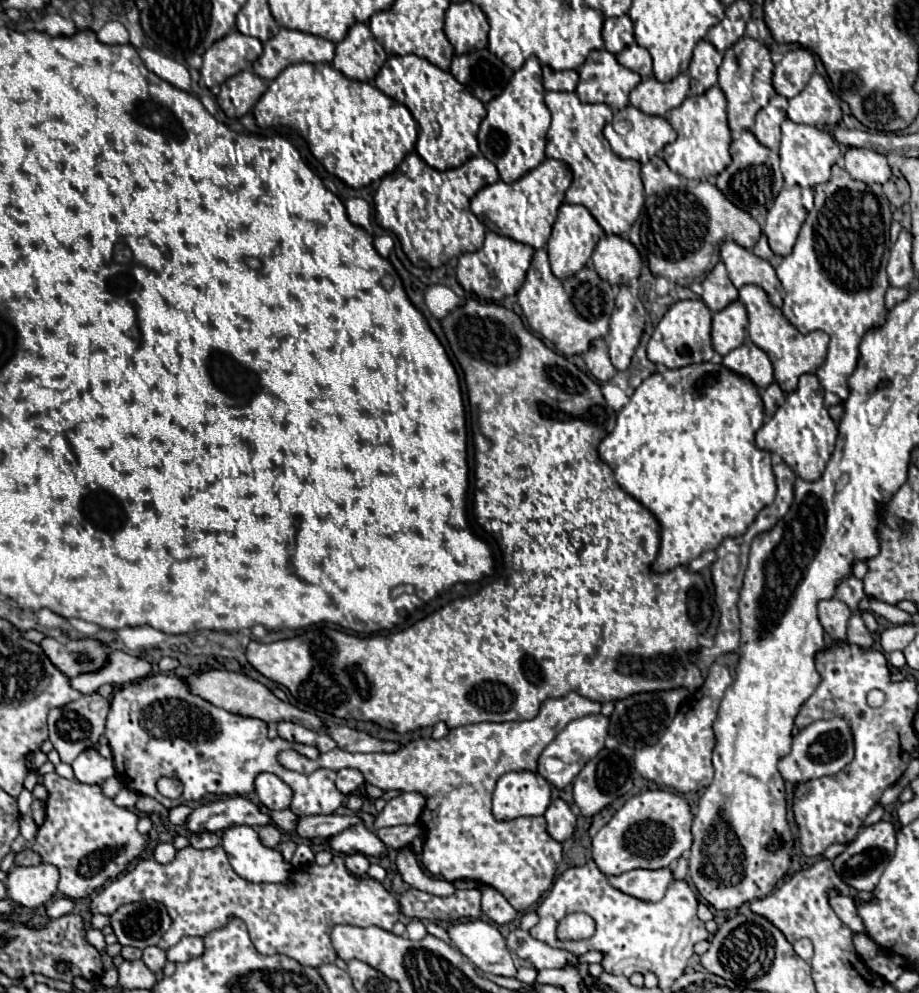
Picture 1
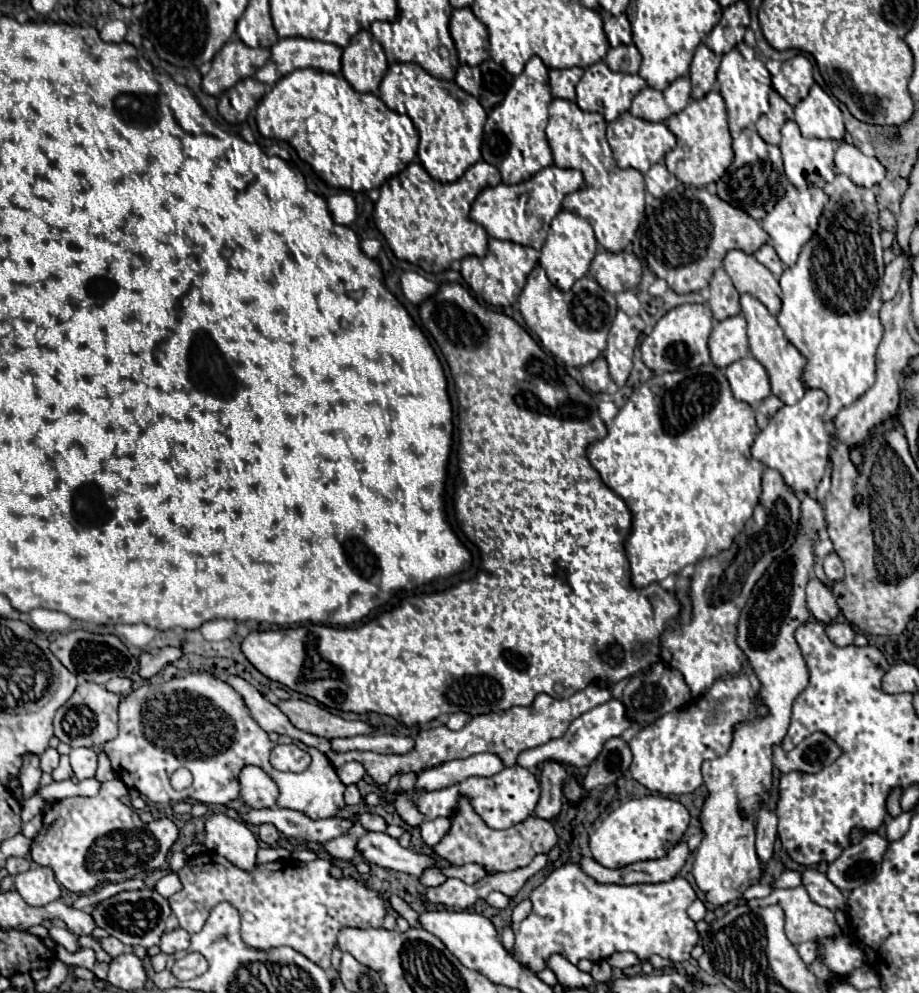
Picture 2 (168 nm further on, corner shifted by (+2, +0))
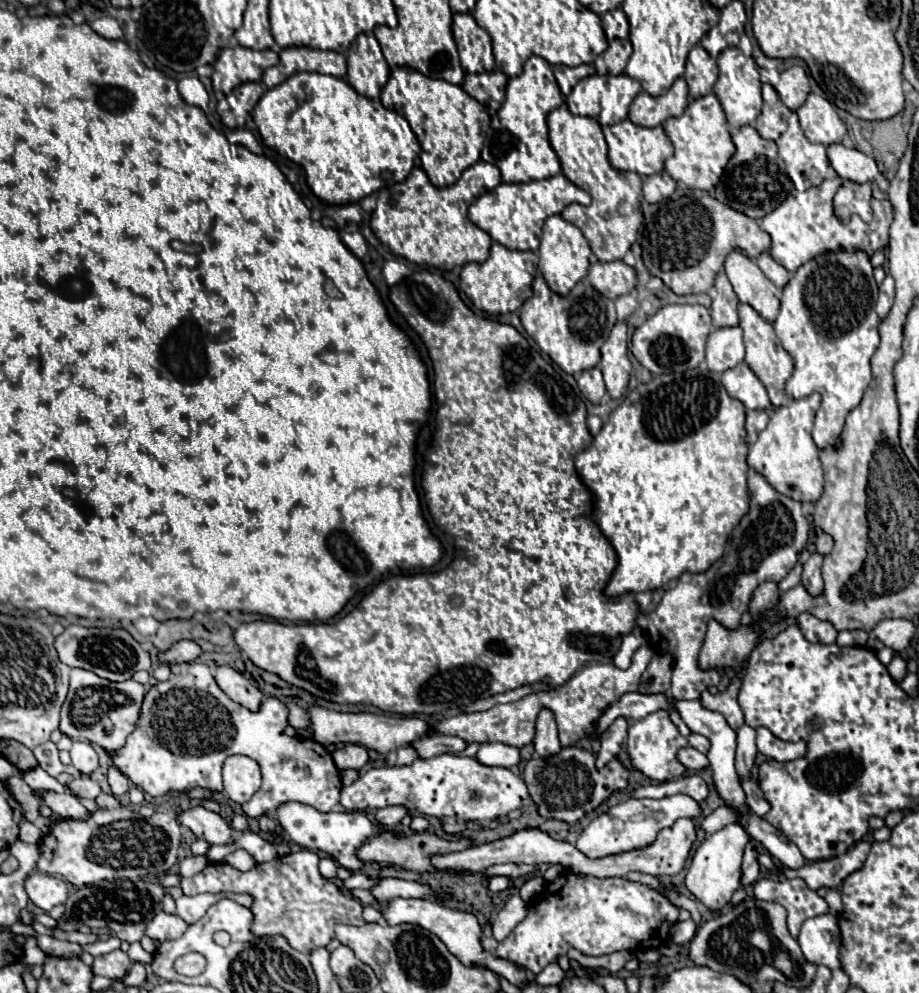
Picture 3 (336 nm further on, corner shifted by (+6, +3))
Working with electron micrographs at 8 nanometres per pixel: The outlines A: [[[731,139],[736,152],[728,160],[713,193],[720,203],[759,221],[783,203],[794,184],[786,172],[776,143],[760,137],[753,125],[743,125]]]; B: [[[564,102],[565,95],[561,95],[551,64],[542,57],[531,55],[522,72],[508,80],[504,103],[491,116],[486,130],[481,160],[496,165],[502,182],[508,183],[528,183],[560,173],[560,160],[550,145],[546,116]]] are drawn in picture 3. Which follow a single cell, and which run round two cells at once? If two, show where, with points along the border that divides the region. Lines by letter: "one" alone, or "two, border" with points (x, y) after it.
A: one
B: one

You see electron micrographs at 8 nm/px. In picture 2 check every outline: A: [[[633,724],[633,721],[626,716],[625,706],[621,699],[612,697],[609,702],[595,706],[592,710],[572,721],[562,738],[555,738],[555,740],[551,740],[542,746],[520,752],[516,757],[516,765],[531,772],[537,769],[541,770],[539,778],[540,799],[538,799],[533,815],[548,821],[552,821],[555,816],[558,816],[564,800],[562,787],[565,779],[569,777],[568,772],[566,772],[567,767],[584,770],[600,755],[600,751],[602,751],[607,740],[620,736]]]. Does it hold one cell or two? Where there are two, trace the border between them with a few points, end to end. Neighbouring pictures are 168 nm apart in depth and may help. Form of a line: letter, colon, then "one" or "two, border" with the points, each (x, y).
A: two, border (567, 766), (559, 761), (548, 759), (540, 768)

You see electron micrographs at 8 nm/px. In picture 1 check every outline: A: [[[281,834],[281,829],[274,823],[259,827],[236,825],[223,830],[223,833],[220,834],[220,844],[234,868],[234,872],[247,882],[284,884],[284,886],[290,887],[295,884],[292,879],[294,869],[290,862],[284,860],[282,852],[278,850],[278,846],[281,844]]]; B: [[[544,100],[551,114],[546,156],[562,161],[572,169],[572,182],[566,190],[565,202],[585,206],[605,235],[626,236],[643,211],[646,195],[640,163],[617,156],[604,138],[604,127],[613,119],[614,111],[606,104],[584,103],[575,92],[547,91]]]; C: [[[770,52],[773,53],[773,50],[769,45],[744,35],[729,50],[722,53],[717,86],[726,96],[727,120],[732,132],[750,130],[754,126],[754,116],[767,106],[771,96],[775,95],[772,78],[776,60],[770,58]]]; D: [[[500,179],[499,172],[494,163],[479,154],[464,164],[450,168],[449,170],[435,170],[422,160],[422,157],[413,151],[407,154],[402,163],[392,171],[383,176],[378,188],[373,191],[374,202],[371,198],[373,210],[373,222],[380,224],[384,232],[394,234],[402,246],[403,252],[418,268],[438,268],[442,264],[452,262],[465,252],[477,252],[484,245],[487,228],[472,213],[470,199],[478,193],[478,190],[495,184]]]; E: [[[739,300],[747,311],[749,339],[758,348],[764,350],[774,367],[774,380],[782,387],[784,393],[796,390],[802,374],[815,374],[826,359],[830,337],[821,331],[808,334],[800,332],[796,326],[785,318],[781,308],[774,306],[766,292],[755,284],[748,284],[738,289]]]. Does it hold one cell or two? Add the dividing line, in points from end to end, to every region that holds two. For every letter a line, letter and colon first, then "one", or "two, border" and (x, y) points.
A: two, border (255, 827), (257, 836), (265, 845), (277, 848)
B: one
C: one
D: one
E: one

